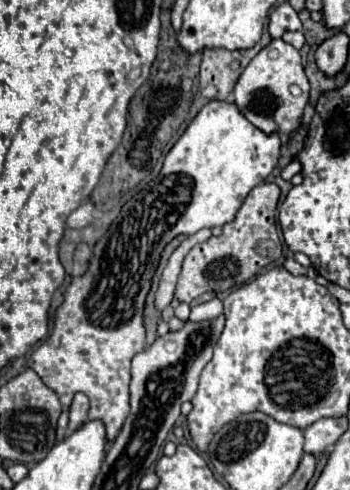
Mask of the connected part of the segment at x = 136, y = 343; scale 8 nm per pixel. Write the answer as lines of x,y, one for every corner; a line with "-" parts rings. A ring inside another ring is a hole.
206,103
168,151
160,175
122,207
118,219
112,221
106,235
94,245
88,271
74,277
66,289
64,303
56,309
54,329
50,337
32,353
28,367
44,381
46,387
56,391
60,403
64,405
68,405
76,393
86,393
90,399
90,419
102,419
106,423
106,435
110,441
118,435
130,411
130,361
134,353
146,347
144,305
164,247
178,235
192,235
202,227
230,223
242,207
246,195
272,173
278,163
278,153
278,135
262,135
262,131
258,131
234,103

